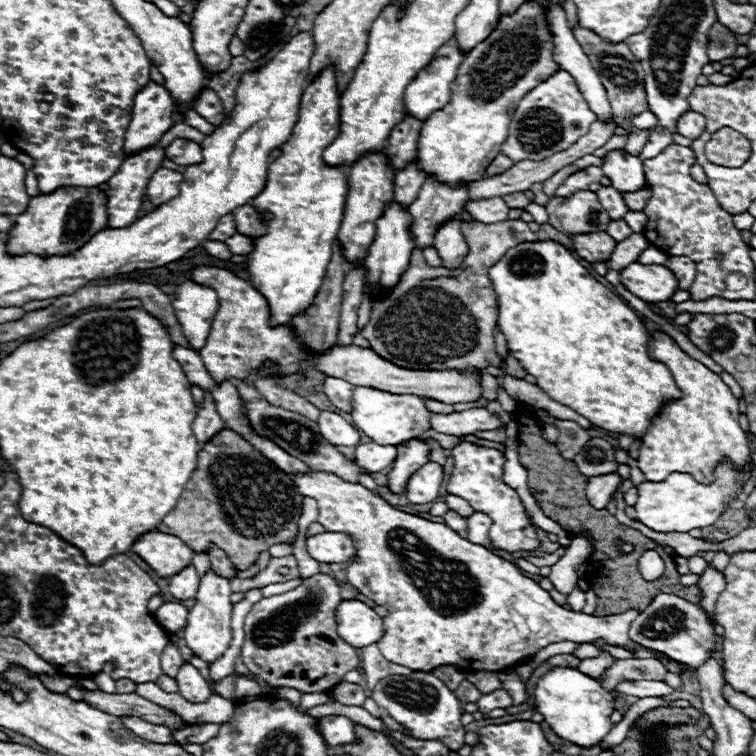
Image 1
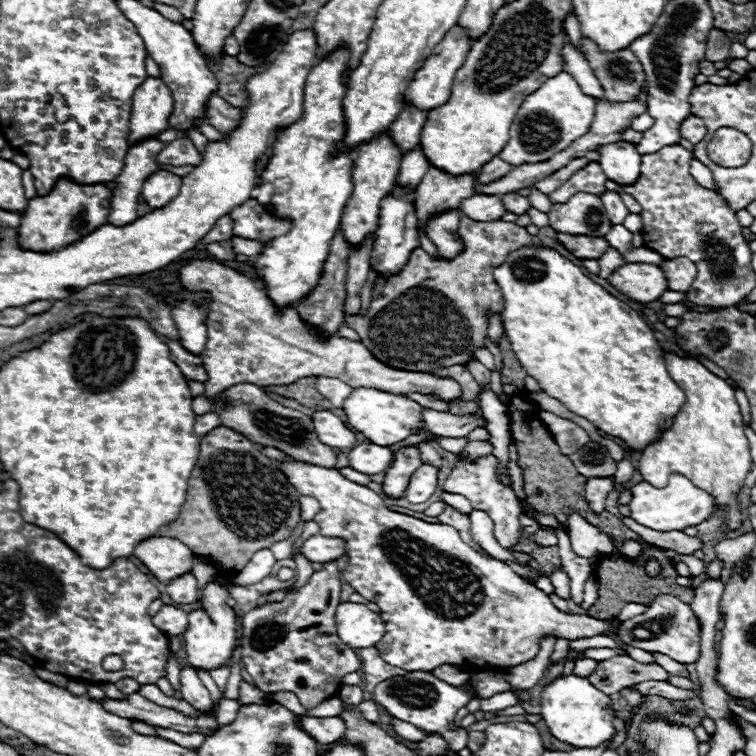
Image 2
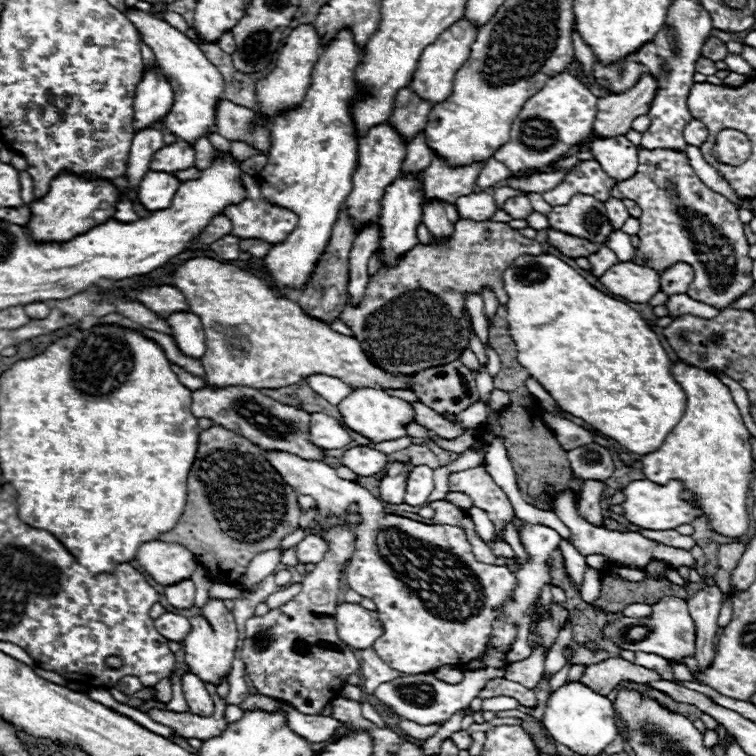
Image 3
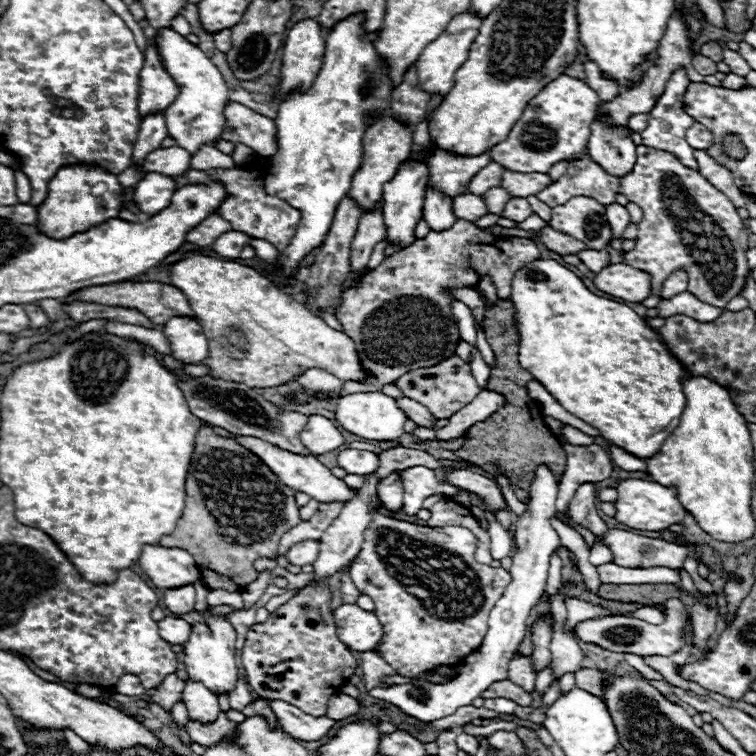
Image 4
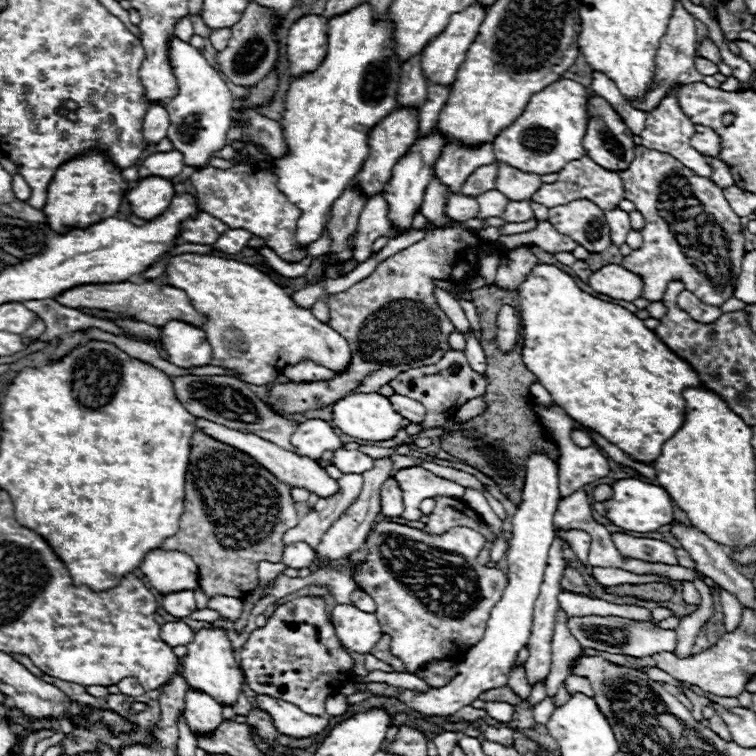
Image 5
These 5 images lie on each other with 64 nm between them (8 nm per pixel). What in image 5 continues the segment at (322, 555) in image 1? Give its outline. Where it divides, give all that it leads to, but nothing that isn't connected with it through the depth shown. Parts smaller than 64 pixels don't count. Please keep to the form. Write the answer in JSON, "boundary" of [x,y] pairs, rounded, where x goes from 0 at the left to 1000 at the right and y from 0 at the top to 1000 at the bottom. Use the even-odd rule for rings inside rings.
{"boundary":[[[392,717],[392,720],[376,722],[376,730],[373,730],[373,741],[370,743],[378,751],[399,754],[399,751],[407,751],[413,741],[415,741],[415,728],[407,720],[402,720],[402,717]]]}

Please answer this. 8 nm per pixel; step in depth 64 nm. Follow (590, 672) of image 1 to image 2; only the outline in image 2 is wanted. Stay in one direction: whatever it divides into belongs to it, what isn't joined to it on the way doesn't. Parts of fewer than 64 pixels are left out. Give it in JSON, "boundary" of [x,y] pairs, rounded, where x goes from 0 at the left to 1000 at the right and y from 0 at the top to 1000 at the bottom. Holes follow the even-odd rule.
{"boundary":[[[780,870],[762,873],[762,876],[759,876],[759,892],[762,892],[762,894],[778,894],[780,889],[786,889],[788,881],[791,881],[791,876],[788,876],[788,873],[780,873]]]}

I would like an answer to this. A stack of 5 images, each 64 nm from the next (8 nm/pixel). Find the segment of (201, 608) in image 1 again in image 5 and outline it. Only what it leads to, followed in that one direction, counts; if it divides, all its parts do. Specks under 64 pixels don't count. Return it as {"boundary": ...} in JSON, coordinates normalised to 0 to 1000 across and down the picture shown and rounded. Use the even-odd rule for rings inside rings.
{"boundary":[[[267,831],[257,836],[257,847],[246,857],[249,865],[241,870],[241,884],[243,884],[241,897],[246,899],[246,905],[265,915],[275,915],[275,921],[286,923],[286,929],[291,929],[294,934],[310,934],[325,899],[315,876],[310,873],[310,862],[302,841],[294,833]]]}

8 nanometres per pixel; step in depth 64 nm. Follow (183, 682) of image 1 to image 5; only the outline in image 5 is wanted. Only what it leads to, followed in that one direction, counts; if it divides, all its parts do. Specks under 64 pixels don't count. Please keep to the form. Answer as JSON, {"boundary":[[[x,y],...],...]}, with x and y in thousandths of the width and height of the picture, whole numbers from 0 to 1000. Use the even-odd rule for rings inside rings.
{"boundary":[[[249,913],[243,950],[246,950],[249,963],[257,971],[283,968],[288,963],[288,958],[294,955],[294,937],[275,918],[262,915],[262,913]]]}

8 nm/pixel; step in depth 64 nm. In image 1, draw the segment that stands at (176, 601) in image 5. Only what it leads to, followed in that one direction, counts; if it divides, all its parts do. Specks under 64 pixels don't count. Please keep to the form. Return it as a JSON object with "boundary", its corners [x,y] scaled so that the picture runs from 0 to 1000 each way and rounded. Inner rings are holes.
{"boundary":[[[254,746],[225,765],[225,786],[238,796],[241,794],[254,794],[262,783],[262,775],[265,775],[265,765],[262,765]]]}

